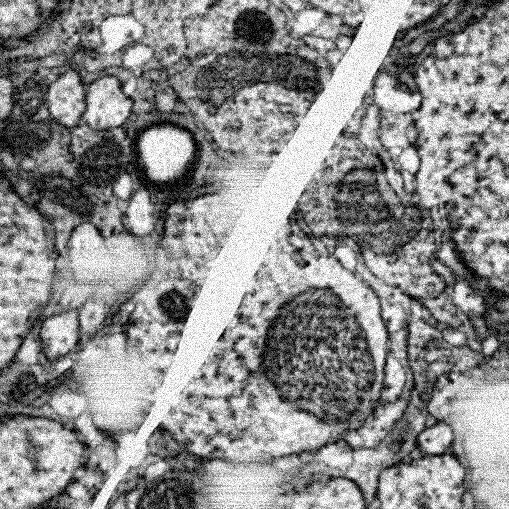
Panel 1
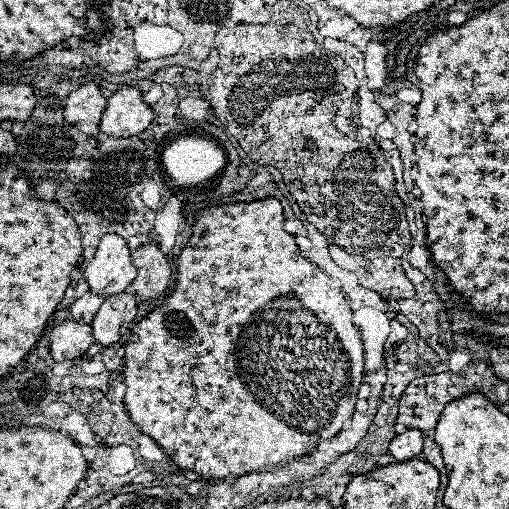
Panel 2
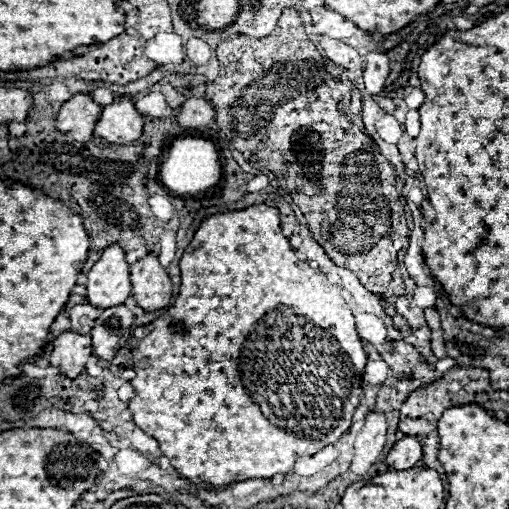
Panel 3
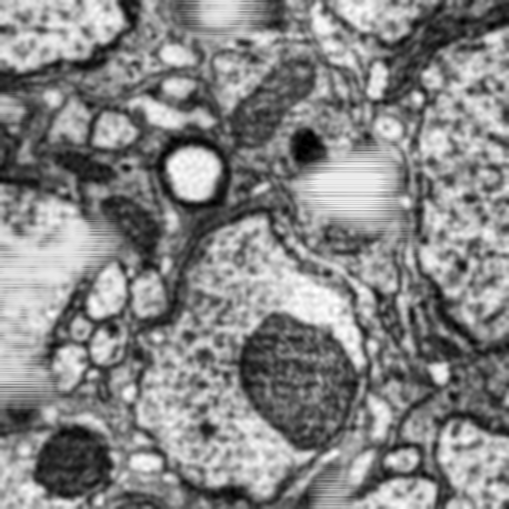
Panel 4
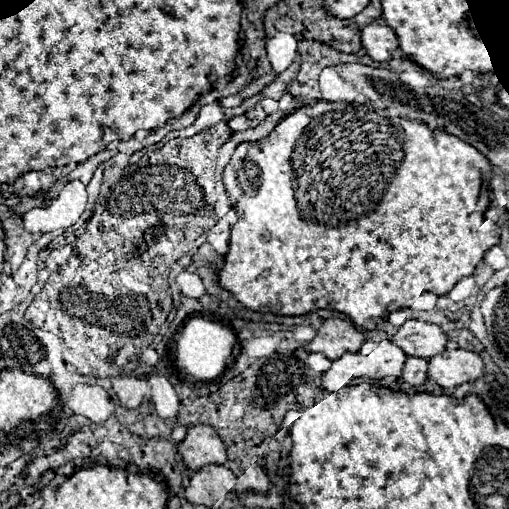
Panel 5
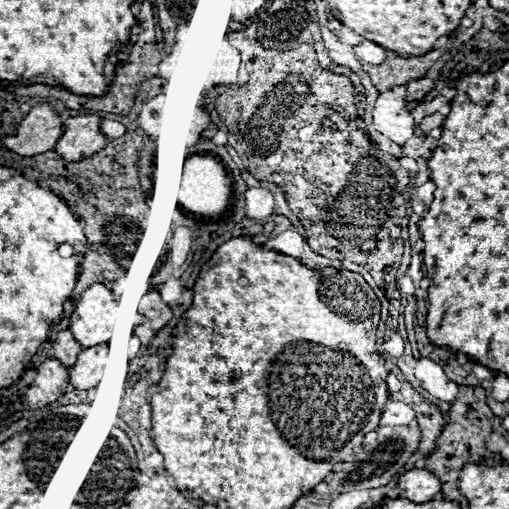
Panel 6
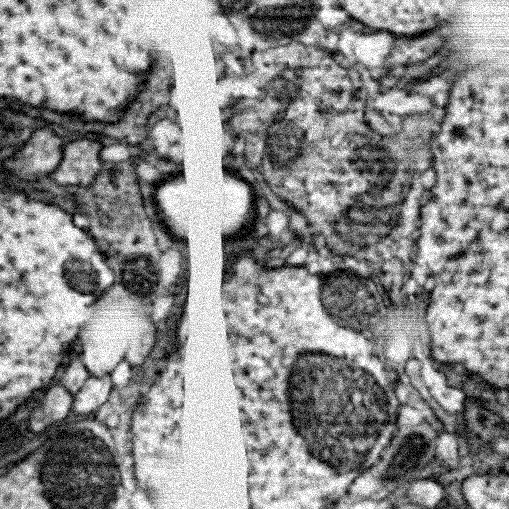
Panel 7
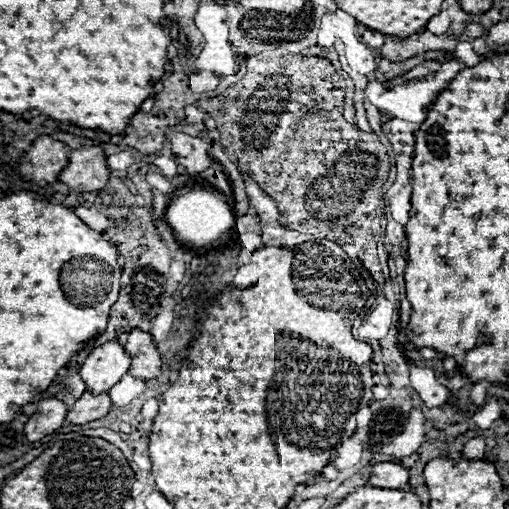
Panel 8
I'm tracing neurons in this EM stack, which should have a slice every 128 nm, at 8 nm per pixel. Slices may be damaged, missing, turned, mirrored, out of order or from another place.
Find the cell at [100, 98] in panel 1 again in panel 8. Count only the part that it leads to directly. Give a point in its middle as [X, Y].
[87, 171]

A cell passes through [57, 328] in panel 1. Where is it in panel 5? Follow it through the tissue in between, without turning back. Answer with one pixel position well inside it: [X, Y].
[451, 368]

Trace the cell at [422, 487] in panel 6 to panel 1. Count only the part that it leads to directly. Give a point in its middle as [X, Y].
[435, 441]

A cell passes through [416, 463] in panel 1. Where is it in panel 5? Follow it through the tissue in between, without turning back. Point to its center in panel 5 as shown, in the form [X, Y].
[448, 26]

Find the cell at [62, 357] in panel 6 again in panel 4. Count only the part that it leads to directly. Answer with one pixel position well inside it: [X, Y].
[81, 330]

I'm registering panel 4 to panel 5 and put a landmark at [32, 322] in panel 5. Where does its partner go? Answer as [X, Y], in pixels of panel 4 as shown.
[291, 36]

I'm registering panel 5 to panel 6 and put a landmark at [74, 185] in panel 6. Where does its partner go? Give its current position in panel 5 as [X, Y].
[256, 431]

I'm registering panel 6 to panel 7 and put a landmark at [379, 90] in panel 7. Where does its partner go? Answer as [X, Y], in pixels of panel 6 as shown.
[381, 106]

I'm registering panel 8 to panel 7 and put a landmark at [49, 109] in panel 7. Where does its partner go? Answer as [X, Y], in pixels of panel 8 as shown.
[50, 112]

